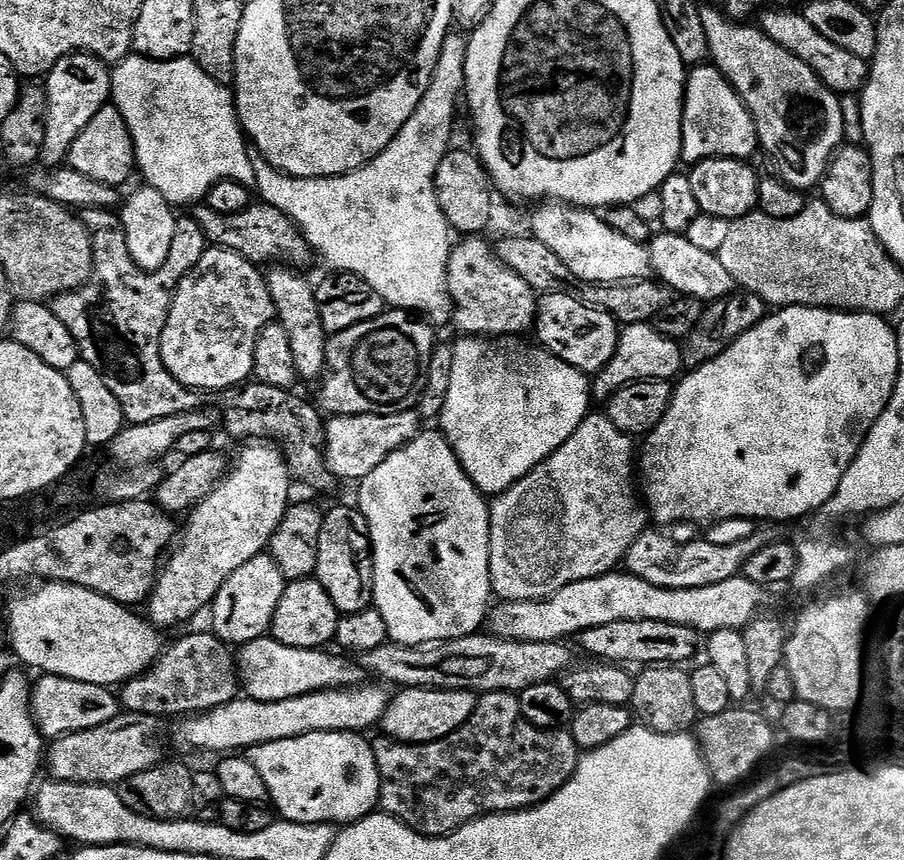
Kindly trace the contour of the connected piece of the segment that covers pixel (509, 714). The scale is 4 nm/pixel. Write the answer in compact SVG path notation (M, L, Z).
M486 692L483 693L476 701L474 714L454 734L442 738L438 742L426 742L425 744L403 744L397 740L380 734L377 740L371 741L374 750L374 758L378 762L378 774L380 775L380 803L379 807L387 815L392 816L395 820L401 820L407 828L413 828L421 836L448 836L452 832L458 831L462 826L466 826L471 820L479 820L482 816L495 816L497 812L522 812L526 808L534 808L541 804L543 800L549 800L566 782L572 780L574 770L578 766L582 750L574 742L571 731L562 728L539 728L530 722L522 714L520 698L514 692Z

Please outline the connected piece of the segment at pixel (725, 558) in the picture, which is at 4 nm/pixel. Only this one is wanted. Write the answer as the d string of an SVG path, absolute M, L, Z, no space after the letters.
M778 524L758 528L750 538L732 546L712 545L703 538L696 539L688 545L679 545L663 531L660 533L645 530L634 542L634 546L630 546L626 568L631 575L663 588L690 590L698 586L714 586L714 582L726 582L726 578L741 575L746 562L750 562L750 558L754 558L758 550L763 550L765 546L770 546L782 538L781 528L783 527Z

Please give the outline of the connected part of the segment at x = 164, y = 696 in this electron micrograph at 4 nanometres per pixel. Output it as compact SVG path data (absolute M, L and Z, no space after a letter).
M211 631L192 632L169 648L167 645L142 675L125 682L118 695L123 711L137 716L191 718L201 712L213 712L237 699L237 657Z

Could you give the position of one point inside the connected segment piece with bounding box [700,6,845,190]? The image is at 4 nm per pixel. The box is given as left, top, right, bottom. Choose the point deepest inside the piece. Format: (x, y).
(799, 122)

